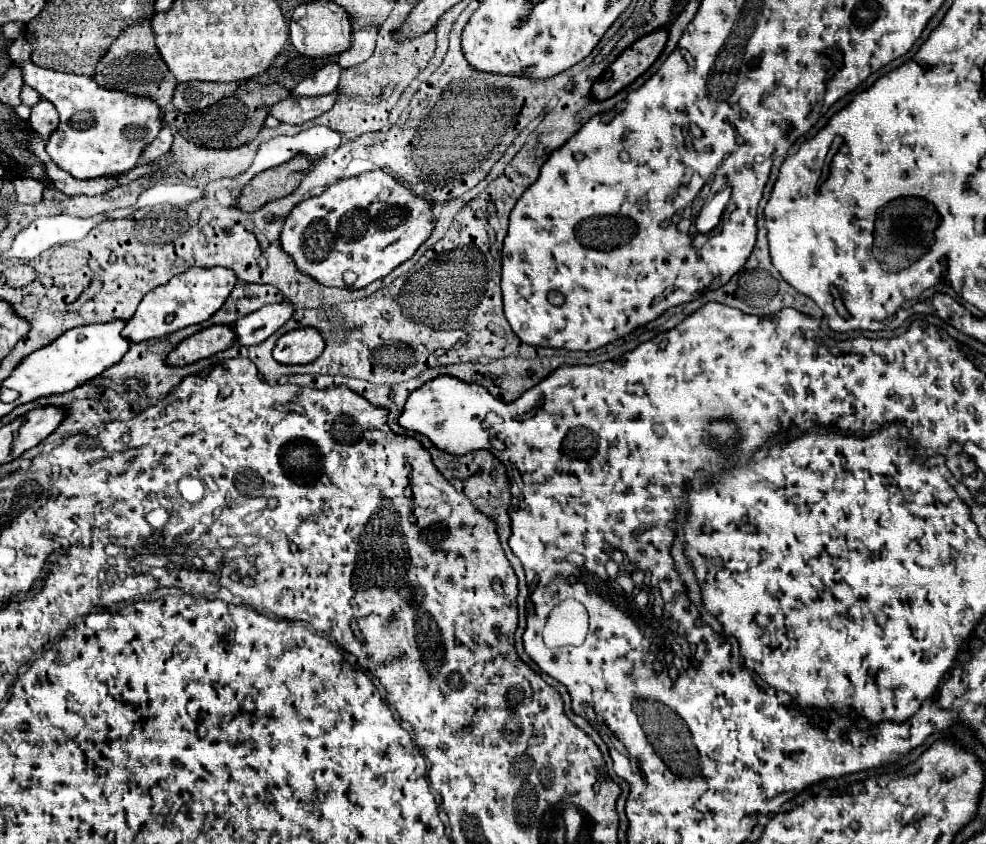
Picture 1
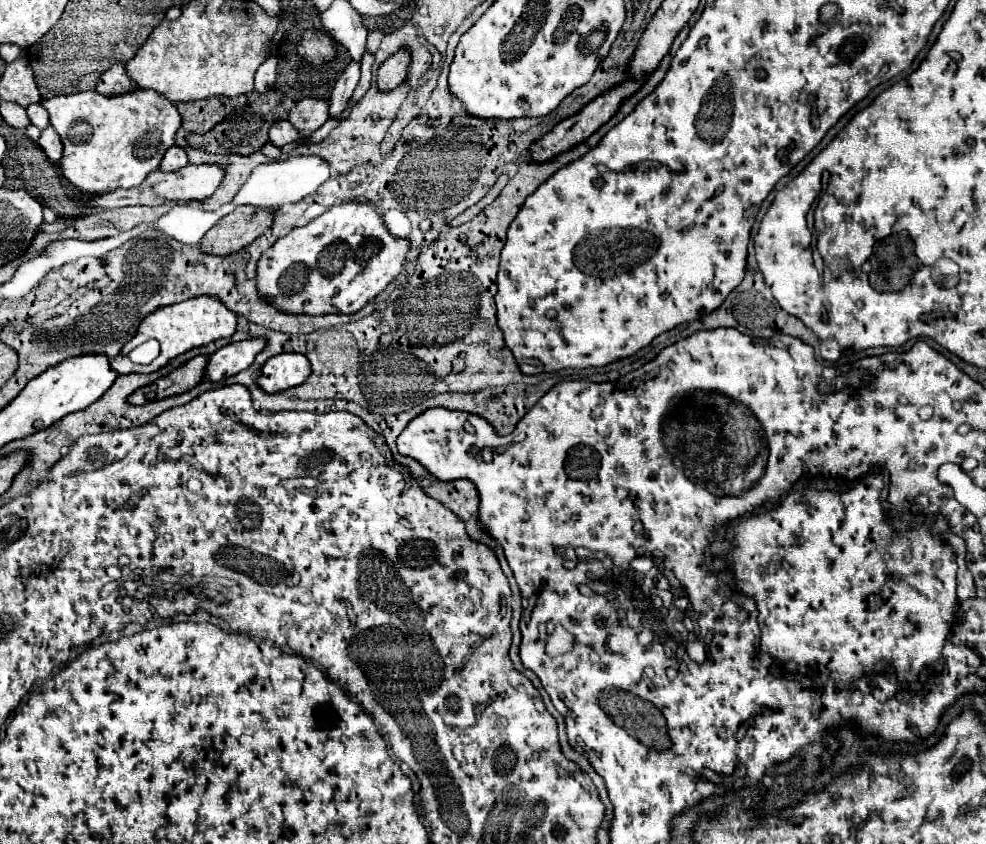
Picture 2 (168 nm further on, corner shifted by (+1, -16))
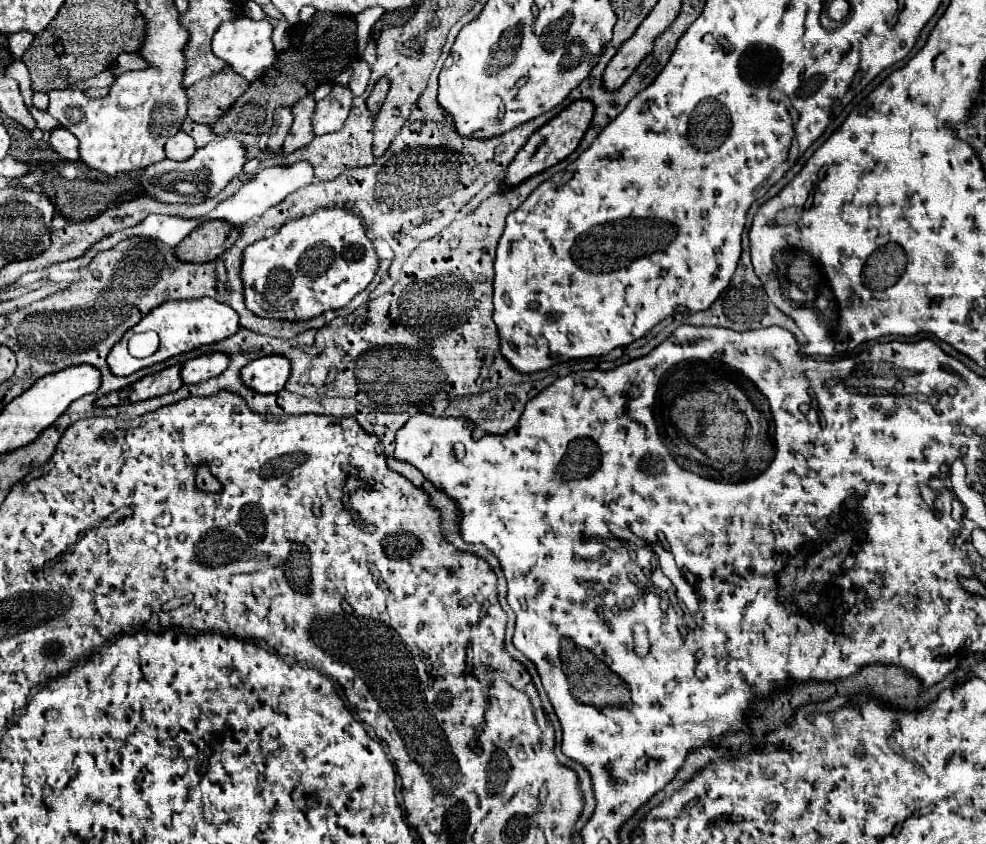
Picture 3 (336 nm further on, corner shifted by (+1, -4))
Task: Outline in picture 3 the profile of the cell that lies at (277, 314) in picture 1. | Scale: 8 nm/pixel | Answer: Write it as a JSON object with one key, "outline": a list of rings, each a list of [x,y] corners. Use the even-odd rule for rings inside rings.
{"outline":[[[220,352],[192,358],[192,360],[182,364],[182,370],[180,370],[182,384],[192,386],[192,384],[200,384],[200,382],[210,380],[210,378],[216,378],[218,374],[222,374],[226,370],[228,362],[230,362],[230,358],[226,354],[220,354]]]}

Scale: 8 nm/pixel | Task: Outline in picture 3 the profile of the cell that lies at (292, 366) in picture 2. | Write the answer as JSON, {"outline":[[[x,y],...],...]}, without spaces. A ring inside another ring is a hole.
{"outline":[[[264,356],[240,370],[244,386],[258,394],[276,394],[284,388],[290,374],[290,360],[284,356]]]}

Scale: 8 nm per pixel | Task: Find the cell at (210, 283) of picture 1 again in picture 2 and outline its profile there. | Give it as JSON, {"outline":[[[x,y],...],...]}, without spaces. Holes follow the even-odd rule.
{"outline":[[[196,296],[196,298],[188,298],[184,302],[178,304],[170,304],[164,308],[158,308],[156,312],[150,312],[138,326],[138,332],[132,336],[132,340],[128,340],[124,344],[124,348],[120,350],[120,354],[110,362],[112,370],[118,374],[148,374],[154,372],[162,366],[166,366],[172,358],[176,358],[178,354],[184,354],[196,346],[208,344],[212,340],[218,338],[228,338],[232,336],[236,330],[236,314],[230,312],[228,308],[224,308],[224,304],[220,300],[216,300],[216,296]],[[146,340],[158,340],[160,342],[160,356],[152,362],[152,364],[134,364],[128,354],[132,348],[136,348],[138,344],[146,342]]]}

